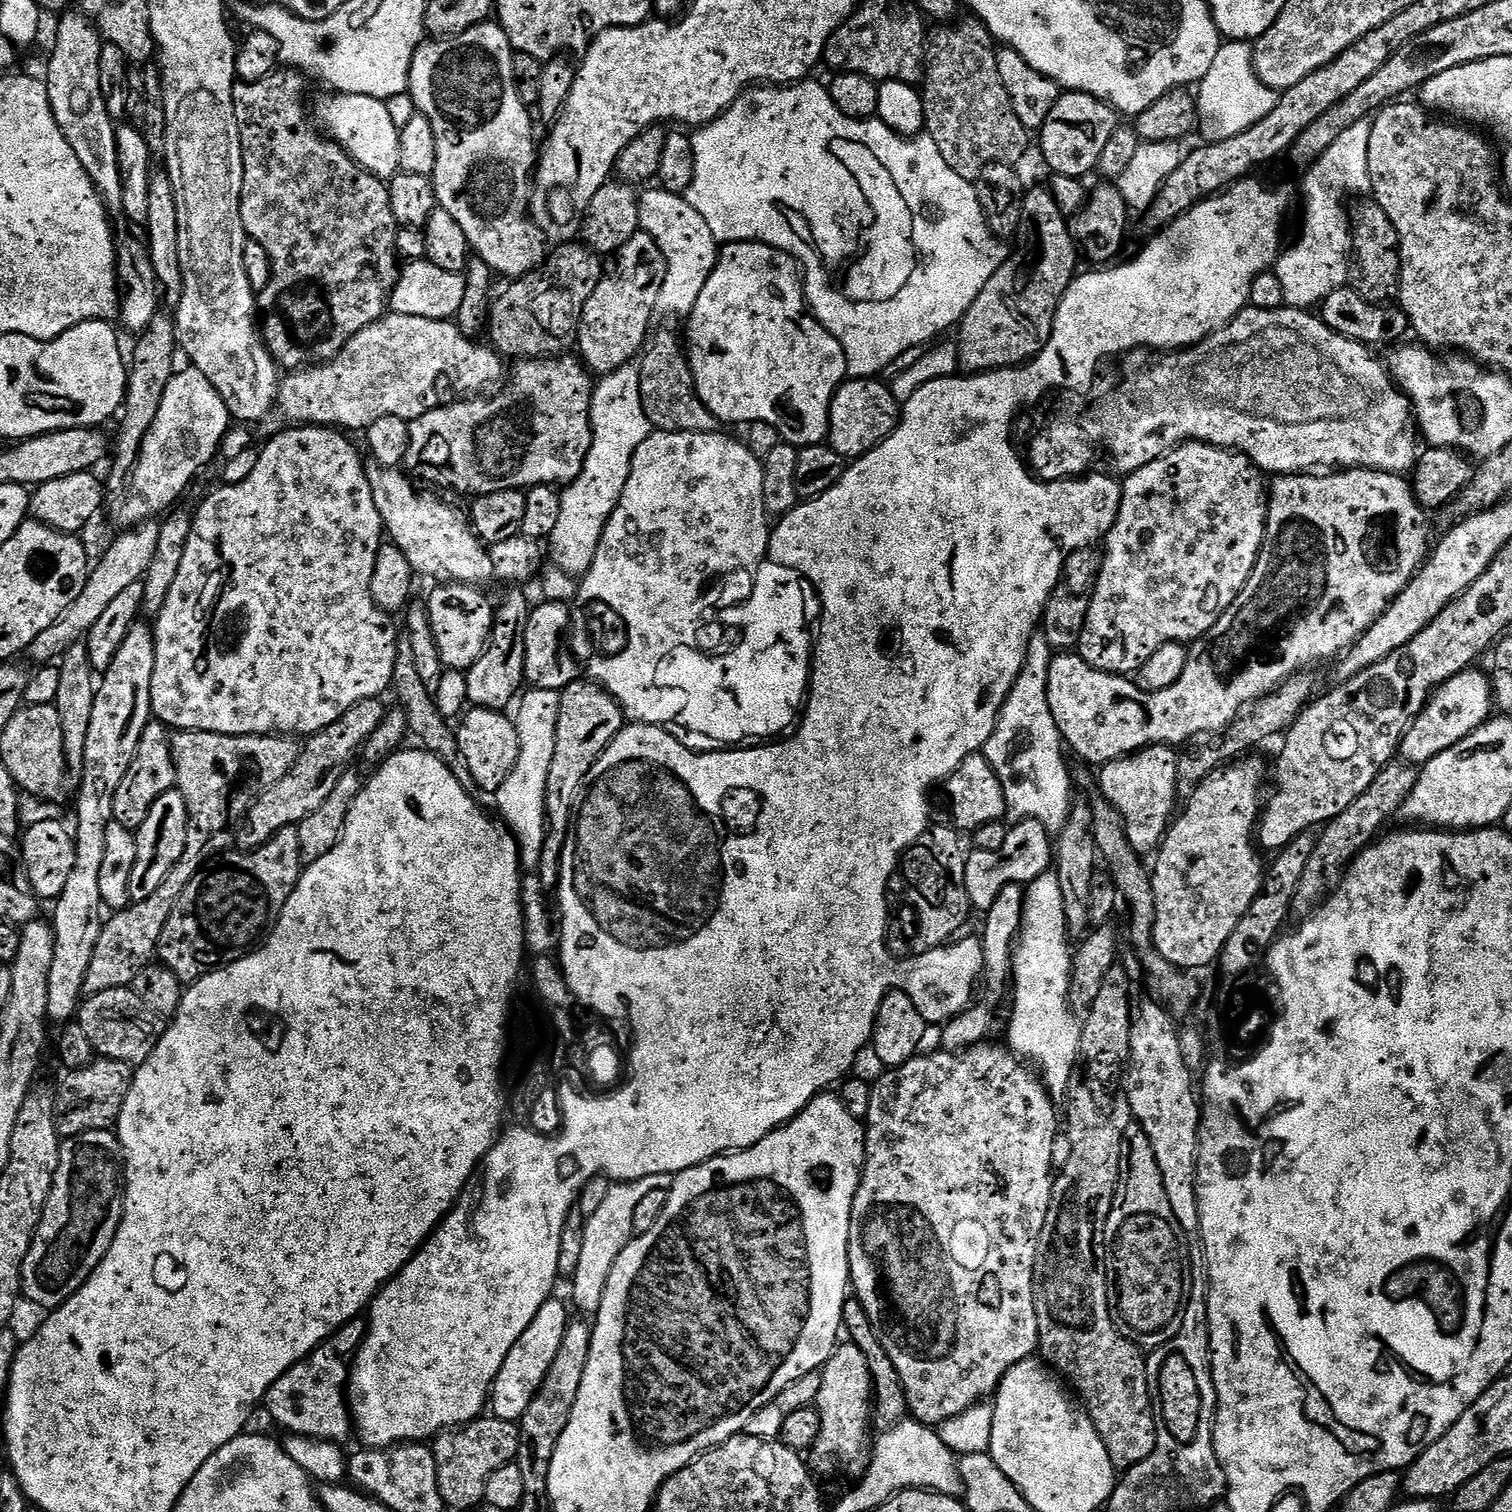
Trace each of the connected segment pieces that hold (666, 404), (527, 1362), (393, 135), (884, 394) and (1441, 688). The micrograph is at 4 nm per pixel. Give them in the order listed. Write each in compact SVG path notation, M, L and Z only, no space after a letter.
M653 331L646 341L640 365L639 407L644 407L644 416L652 423L653 429L661 432L714 432L718 421L714 414L701 402L696 393L696 383L692 377L692 368L688 365L685 345L672 332Z
M553 1298L543 1304L542 1309L535 1315L534 1321L510 1348L502 1369L498 1372L498 1378L492 1384L492 1391L489 1395L491 1415L498 1417L500 1421L514 1422L518 1422L524 1416L527 1407L537 1396L542 1382L545 1381L550 1366L558 1356L558 1349L569 1323L568 1310L559 1298Z
M327 94L314 108L314 120L360 167L388 182L401 171L400 128L387 103L369 96Z
M848 378L832 395L828 411L828 447L845 461L857 460L874 450L895 430L902 415L901 405L894 398L891 387L876 378Z
M1477 670L1460 672L1454 678L1442 682L1433 690L1423 710L1415 716L1410 727L1400 739L1399 755L1413 766L1423 766L1442 750L1458 746L1462 738L1474 734L1478 726L1485 724L1494 712L1492 682L1487 675Z

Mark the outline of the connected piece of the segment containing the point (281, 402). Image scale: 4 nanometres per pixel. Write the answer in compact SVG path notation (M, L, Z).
M385 314L358 334L354 334L354 338L346 342L344 349L333 360L285 375L280 385L280 393L276 395L276 408L285 420L283 423L288 426L367 430L371 424L378 422L378 418L387 416L409 422L418 420L430 410L461 398L475 397L483 393L480 392L483 388L501 383L506 372L505 361L491 347L479 348L476 343L475 339L462 335L452 320L406 318Z

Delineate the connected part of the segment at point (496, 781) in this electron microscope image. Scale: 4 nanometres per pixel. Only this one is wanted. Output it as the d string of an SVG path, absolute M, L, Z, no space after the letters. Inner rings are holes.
M473 707L463 713L459 726L455 729L456 745L460 756L472 775L472 780L488 794L494 794L506 782L518 762L518 730L515 719L506 718L503 711Z

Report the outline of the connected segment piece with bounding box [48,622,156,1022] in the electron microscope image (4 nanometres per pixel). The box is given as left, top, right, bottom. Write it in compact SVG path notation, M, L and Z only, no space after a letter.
M137 622L130 626L130 634L126 634L126 638L122 642L122 646L118 646L118 654L114 654L114 662L110 662L110 666L103 669L102 676L104 681L99 681L96 689L96 697L94 698L94 710L90 710L90 731L86 733L86 754L84 755L84 778L79 781L78 788L80 793L76 796L76 828L74 824L74 839L76 841L76 861L74 862L74 870L70 870L70 879L66 882L66 886L62 890L62 894L54 902L56 908L50 917L52 933L56 935L56 945L54 946L54 962L50 965L50 994L48 995L48 1019L55 1022L68 1022L77 1015L78 1009L82 1003L84 996L84 979L86 978L86 970L90 970L90 958L94 958L94 946L98 946L98 938L100 937L100 929L102 927L102 901L100 899L100 891L98 890L98 877L102 874L102 862L106 858L106 850L110 847L108 840L108 823L113 823L114 817L112 807L114 806L114 794L118 790L118 786L122 782L122 778L126 778L126 770L130 770L130 762L134 762L134 754L138 750L138 738L142 738L142 730L146 730L146 726L153 719L152 703L150 702L150 682L154 674L154 658L156 657L156 637L153 629L148 628L143 622Z

